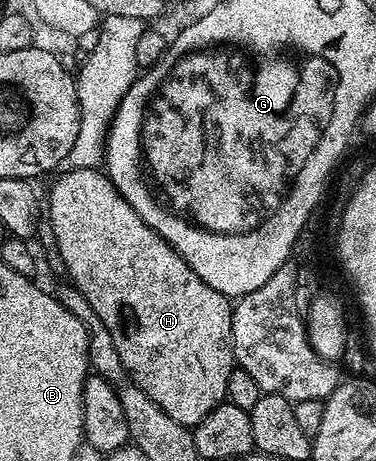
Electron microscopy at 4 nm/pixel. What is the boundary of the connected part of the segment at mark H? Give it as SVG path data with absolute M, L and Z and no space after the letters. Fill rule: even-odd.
M72 168L63 173L63 176L50 188L48 224L50 220L50 232L54 235L58 256L62 259L67 274L70 275L69 283L78 288L80 294L84 294L84 298L88 298L88 306L96 310L96 318L100 318L100 322L108 326L108 334L112 334L112 342L116 342L116 354L120 354L120 362L124 362L126 375L140 386L140 390L144 390L144 394L148 394L148 398L152 398L152 402L156 402L156 406L164 410L164 414L168 414L168 418L172 418L172 422L180 422L185 428L193 429L194 425L202 421L216 405L226 400L228 374L232 374L236 366L232 342L234 310L231 297L212 290L212 286L208 286L208 282L204 282L204 278L200 278L200 274L196 274L196 270L188 266L188 262L175 250L174 245L160 238L156 230L149 228L140 218L140 214L136 214L136 210L132 210L132 206L116 190L116 186L105 171L98 168Z

